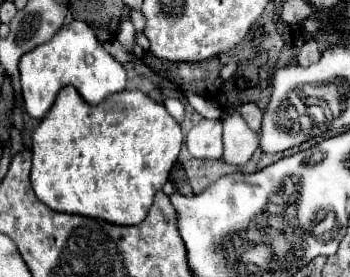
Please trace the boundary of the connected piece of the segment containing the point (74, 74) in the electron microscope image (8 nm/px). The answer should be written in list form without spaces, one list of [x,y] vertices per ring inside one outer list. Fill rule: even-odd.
[[[79,19],[63,25],[51,41],[37,45],[33,51],[25,53],[19,61],[19,73],[23,83],[25,109],[35,119],[43,119],[47,115],[59,89],[65,85],[73,85],[87,103],[97,105],[111,93],[123,91],[127,81],[123,65],[103,49],[103,45],[95,37],[95,31]]]

